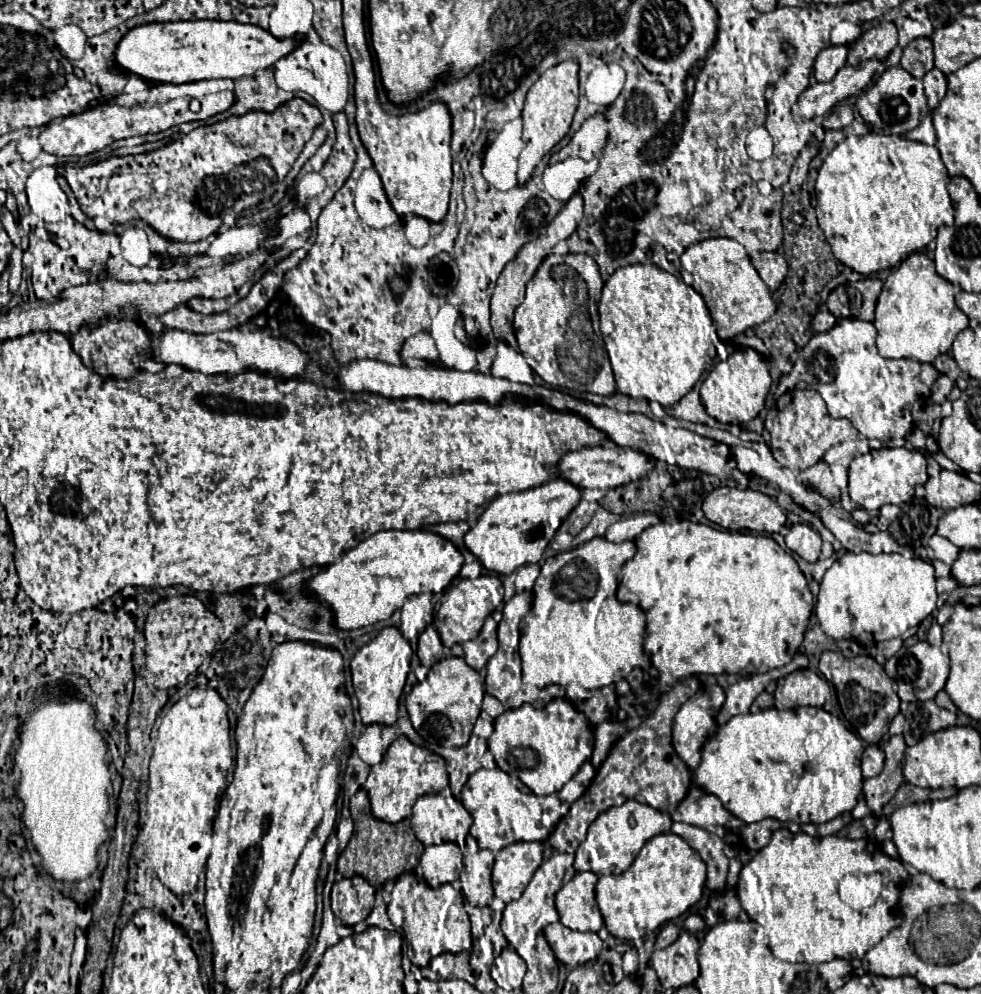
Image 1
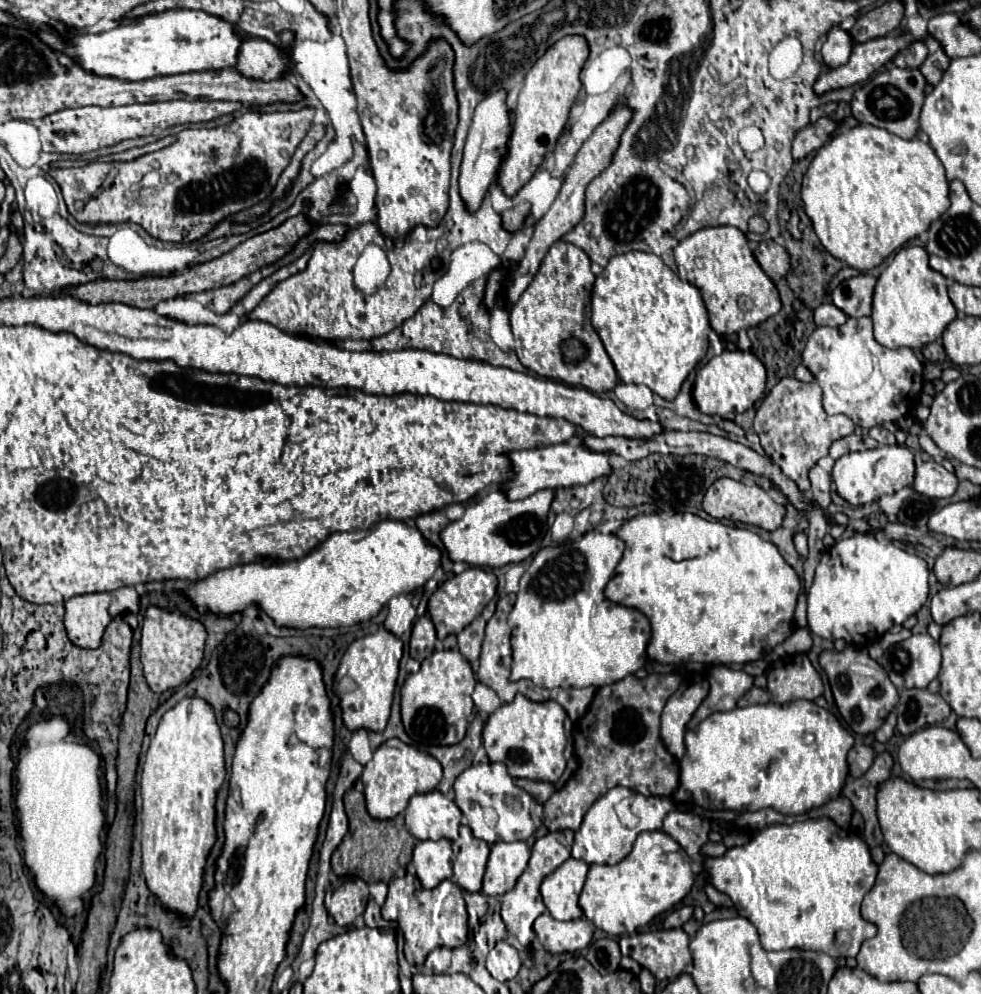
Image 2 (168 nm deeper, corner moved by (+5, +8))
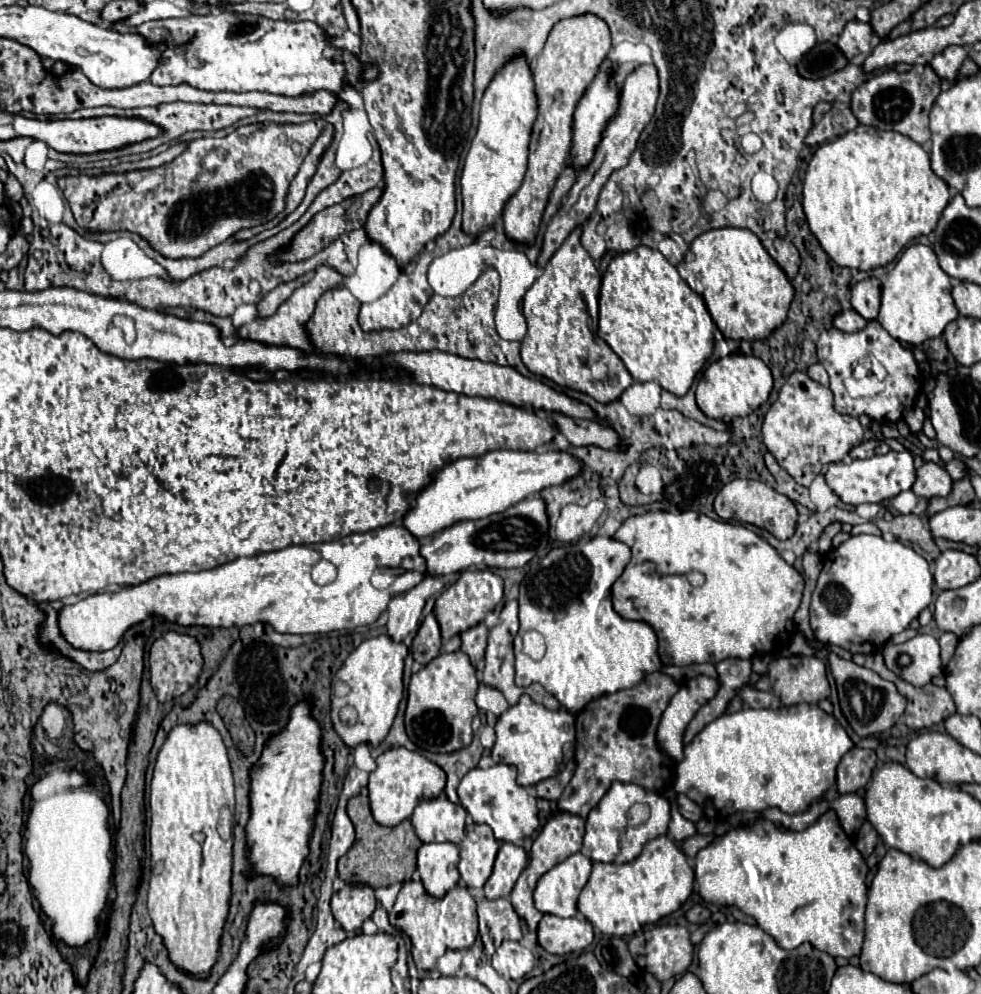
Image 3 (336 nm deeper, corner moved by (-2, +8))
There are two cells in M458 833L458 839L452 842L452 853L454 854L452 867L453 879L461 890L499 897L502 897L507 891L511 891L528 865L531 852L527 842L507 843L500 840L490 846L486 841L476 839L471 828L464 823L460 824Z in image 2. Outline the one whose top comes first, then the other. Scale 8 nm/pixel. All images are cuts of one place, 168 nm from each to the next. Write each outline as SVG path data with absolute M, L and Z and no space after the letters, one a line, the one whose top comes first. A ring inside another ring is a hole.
M460 824L459 837L452 842L454 880L461 890L480 892L490 845L476 839L467 824Z
M525 841L495 842L490 846L480 893L502 897L511 891L525 871L530 855L530 847Z

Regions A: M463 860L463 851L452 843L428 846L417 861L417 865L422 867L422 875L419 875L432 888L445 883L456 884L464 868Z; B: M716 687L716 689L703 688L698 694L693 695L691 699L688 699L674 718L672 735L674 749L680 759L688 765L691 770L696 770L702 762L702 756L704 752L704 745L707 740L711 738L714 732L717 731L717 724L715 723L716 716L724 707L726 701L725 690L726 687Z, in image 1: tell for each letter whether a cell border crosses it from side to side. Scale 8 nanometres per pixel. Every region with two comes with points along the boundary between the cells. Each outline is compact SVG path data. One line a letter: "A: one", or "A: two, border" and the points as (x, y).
A: one
B: one

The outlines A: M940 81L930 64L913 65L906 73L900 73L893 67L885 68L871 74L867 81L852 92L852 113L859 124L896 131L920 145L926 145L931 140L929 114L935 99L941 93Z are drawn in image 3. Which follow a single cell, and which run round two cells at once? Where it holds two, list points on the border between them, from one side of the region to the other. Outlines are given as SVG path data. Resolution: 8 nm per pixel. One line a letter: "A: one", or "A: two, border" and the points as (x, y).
A: one

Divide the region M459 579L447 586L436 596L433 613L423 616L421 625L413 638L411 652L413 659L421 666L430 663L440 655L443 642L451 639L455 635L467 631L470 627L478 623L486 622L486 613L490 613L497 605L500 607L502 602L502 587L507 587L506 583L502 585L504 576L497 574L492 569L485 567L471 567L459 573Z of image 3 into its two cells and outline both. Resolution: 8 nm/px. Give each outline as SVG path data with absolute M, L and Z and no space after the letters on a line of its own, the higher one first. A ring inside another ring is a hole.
M471 567L459 573L459 579L447 586L436 596L433 613L438 621L441 640L445 642L455 635L467 631L470 627L478 623L486 622L486 613L490 613L497 605L500 607L502 602L502 587L507 587L506 583L502 585L504 576L497 574L492 569L485 567Z
M435 614L423 616L411 646L413 659L421 666L425 666L431 659L440 655L442 647L443 641Z

